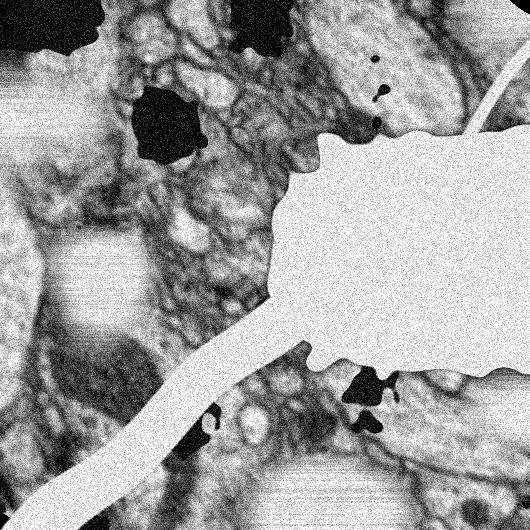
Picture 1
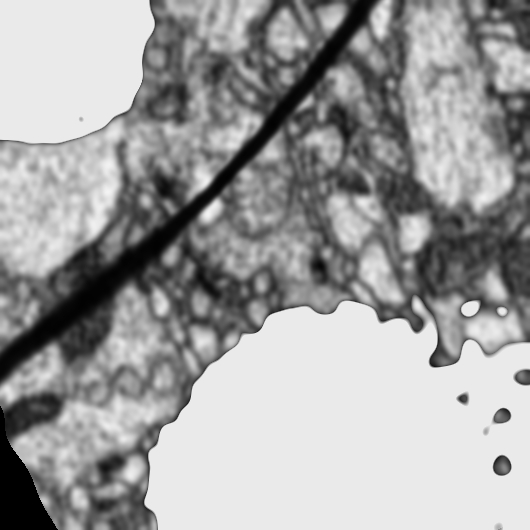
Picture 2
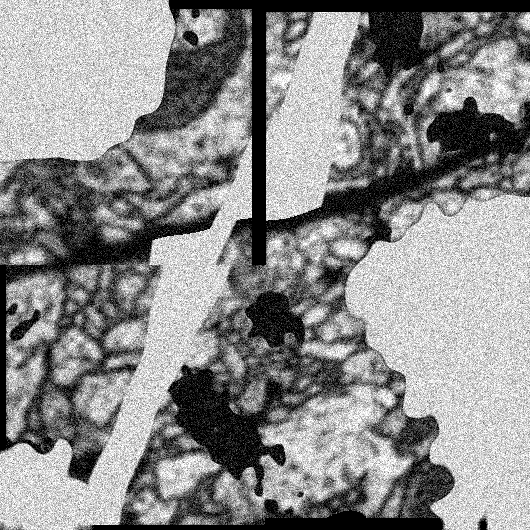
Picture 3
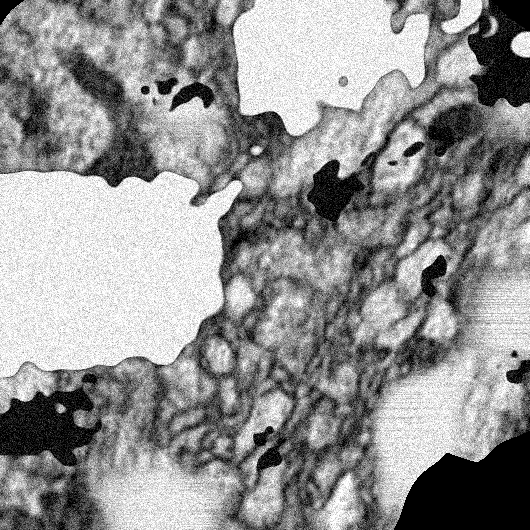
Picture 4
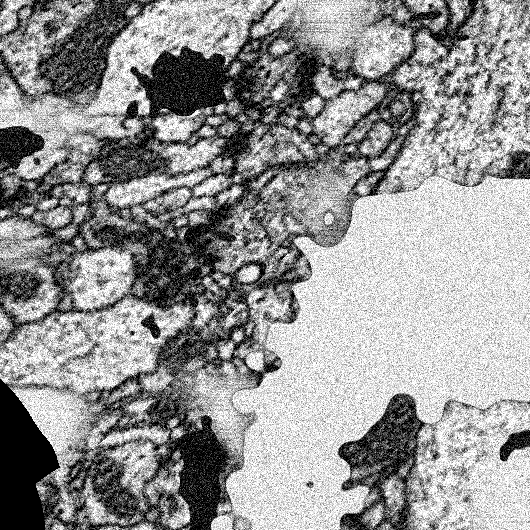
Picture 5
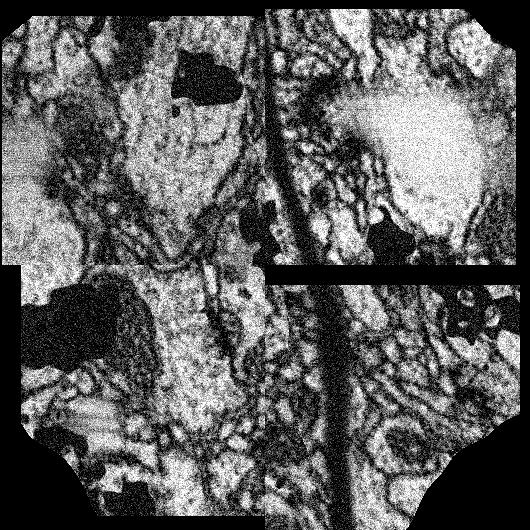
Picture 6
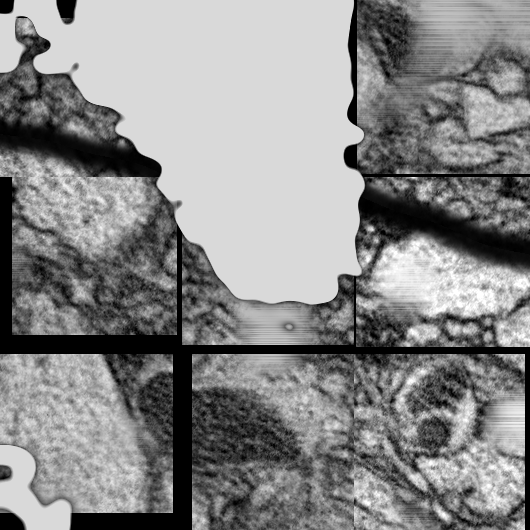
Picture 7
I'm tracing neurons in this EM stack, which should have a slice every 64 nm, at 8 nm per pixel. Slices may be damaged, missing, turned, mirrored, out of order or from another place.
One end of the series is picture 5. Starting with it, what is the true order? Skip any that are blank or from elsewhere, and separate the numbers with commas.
5, 6, 7, 3, 1, 4, 2

